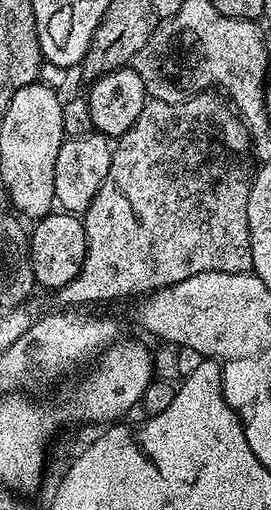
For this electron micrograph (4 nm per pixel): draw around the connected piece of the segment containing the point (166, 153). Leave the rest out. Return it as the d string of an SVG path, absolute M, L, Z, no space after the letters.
M202 92L194 94L185 102L164 102L149 98L143 112L139 112L139 120L121 138L116 139L111 156L111 168L107 168L107 176L95 192L95 200L91 200L85 209L83 221L85 224L85 259L83 268L71 284L52 291L51 298L62 302L62 307L82 307L83 302L113 302L116 298L129 298L132 294L145 296L152 291L161 290L165 286L175 286L180 281L187 280L199 273L219 272L231 274L247 274L252 271L251 232L247 224L247 196L251 192L251 169L249 170L249 154L251 155L251 135L244 118L237 113L232 105L217 92Z

